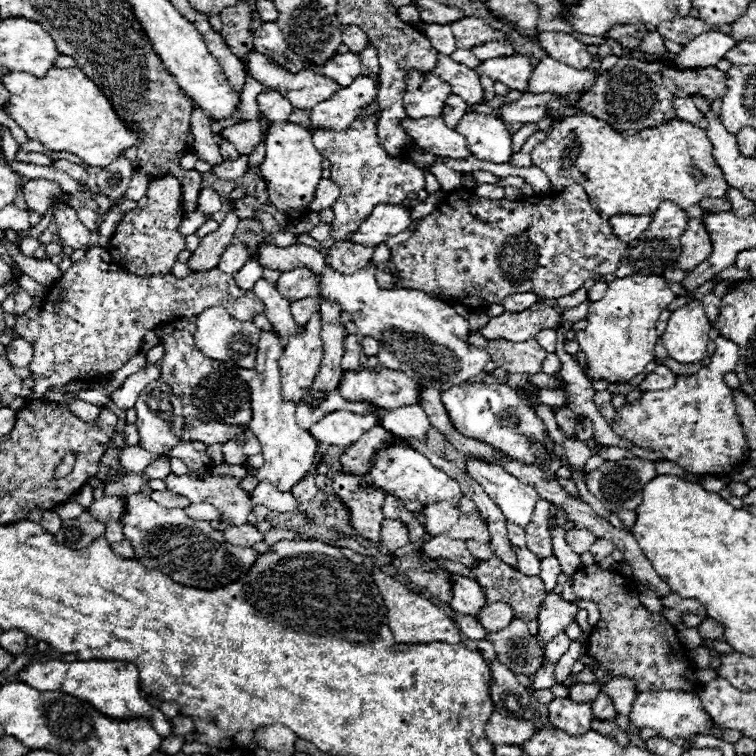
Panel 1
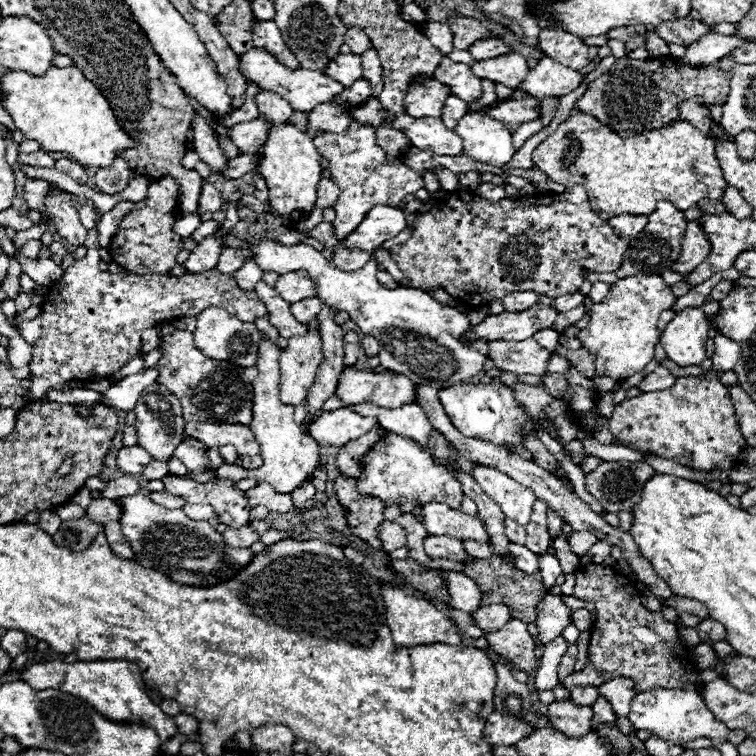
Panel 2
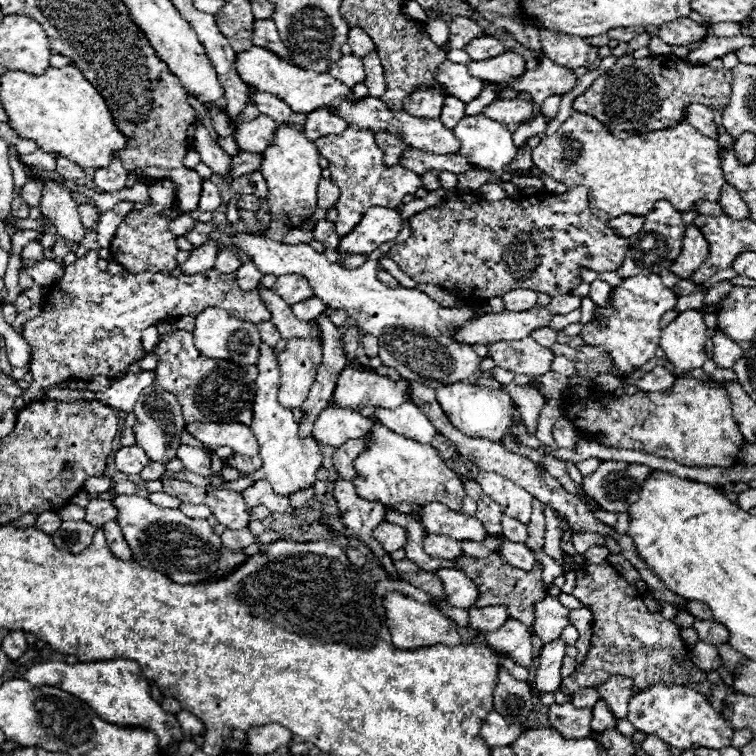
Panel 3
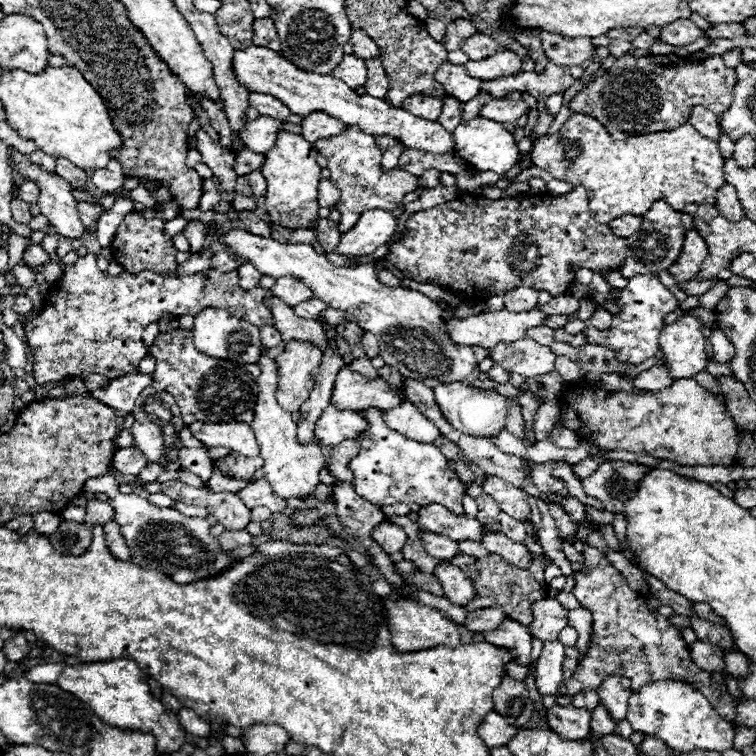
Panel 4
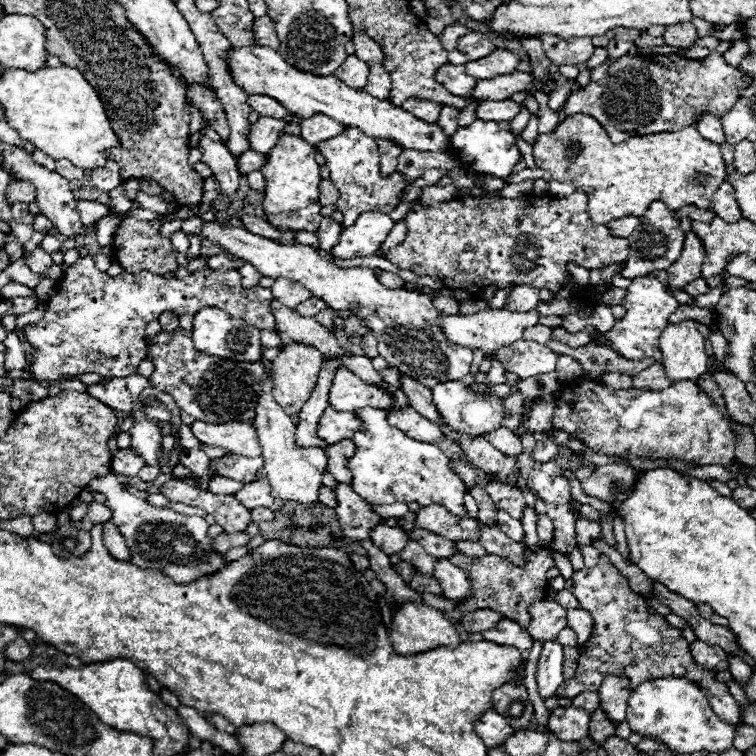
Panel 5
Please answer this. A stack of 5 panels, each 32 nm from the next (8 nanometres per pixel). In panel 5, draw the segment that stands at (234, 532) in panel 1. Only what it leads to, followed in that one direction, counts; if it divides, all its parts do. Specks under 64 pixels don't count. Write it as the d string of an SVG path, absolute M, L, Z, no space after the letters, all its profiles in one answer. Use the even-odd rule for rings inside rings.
M236 532L236 534L220 534L214 538L214 552L218 554L226 554L228 550L236 548L236 546L244 546L250 538L244 532Z

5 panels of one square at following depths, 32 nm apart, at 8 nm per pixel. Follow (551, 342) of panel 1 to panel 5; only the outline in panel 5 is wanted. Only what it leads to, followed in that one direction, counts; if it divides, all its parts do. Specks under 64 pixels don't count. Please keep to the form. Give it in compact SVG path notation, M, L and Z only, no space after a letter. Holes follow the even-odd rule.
M536 324L534 328L526 328L526 332L524 332L522 338L524 338L524 340L534 340L534 342L538 342L538 344L544 344L544 342L548 342L548 340L552 338L552 330L550 330L548 326Z

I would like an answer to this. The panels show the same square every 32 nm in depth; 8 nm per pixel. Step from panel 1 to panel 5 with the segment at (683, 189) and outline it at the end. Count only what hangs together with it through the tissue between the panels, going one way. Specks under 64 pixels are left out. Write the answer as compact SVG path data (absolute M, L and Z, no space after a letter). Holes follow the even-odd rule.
M586 114L568 116L554 132L540 134L534 144L534 160L538 168L544 168L552 174L554 180L582 188L588 196L588 216L594 224L608 224L610 220L624 216L644 216L646 208L654 200L666 202L668 208L680 210L682 206L708 208L714 192L726 178L726 164L718 144L700 136L694 126L686 126L680 132L660 132L646 136L630 136L620 144L612 144L606 130Z

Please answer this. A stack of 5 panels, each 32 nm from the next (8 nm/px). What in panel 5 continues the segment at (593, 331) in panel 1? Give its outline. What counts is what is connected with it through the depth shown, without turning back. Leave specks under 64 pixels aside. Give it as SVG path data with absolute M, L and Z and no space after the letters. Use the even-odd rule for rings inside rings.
M640 276L632 280L632 286L628 288L628 294L624 298L624 308L628 310L626 316L616 322L610 332L598 336L606 336L608 346L628 360L650 358L660 348L660 334L668 328L668 316L678 308L678 302L672 294L666 292L662 282L652 276Z

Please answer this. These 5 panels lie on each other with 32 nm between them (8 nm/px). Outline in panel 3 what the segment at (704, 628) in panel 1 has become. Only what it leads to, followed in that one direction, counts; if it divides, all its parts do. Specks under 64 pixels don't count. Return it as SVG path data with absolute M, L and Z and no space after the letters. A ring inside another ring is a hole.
M694 620L692 628L696 630L698 638L706 644L728 644L730 642L730 634L726 630L724 624L720 622L712 622L712 620Z

